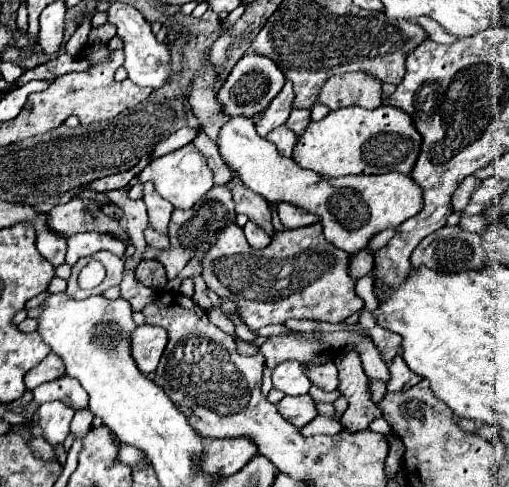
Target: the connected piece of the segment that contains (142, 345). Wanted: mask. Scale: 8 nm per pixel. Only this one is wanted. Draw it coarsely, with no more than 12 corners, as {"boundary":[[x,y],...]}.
{"boundary":[[141,324],[131,332],[131,356],[143,374],[155,370],[167,332]]}

